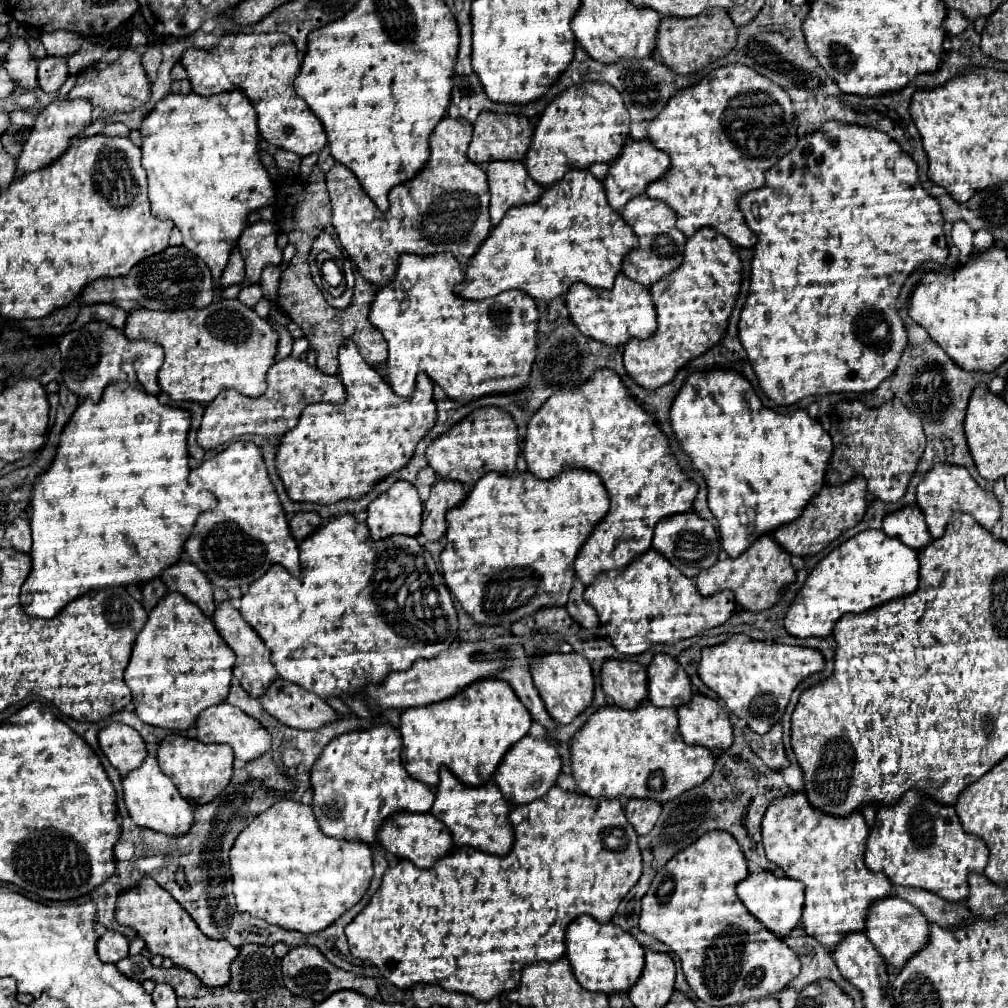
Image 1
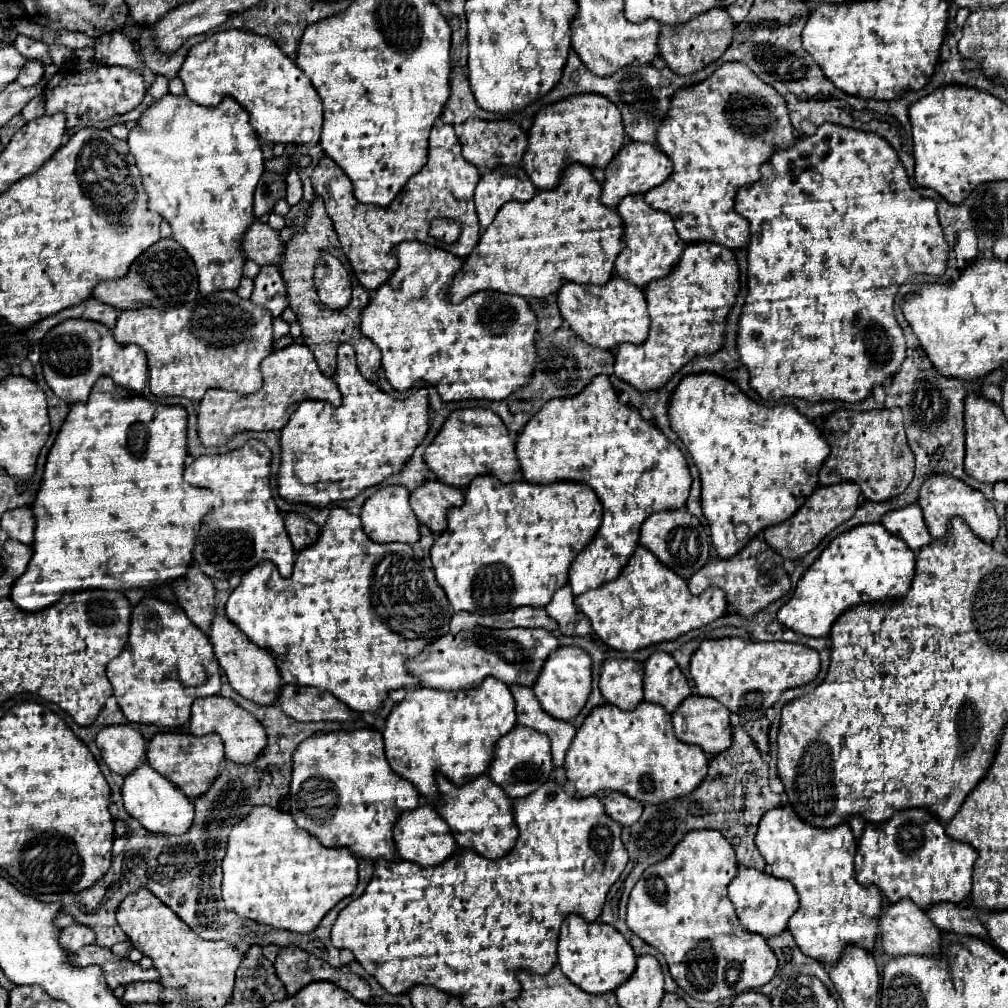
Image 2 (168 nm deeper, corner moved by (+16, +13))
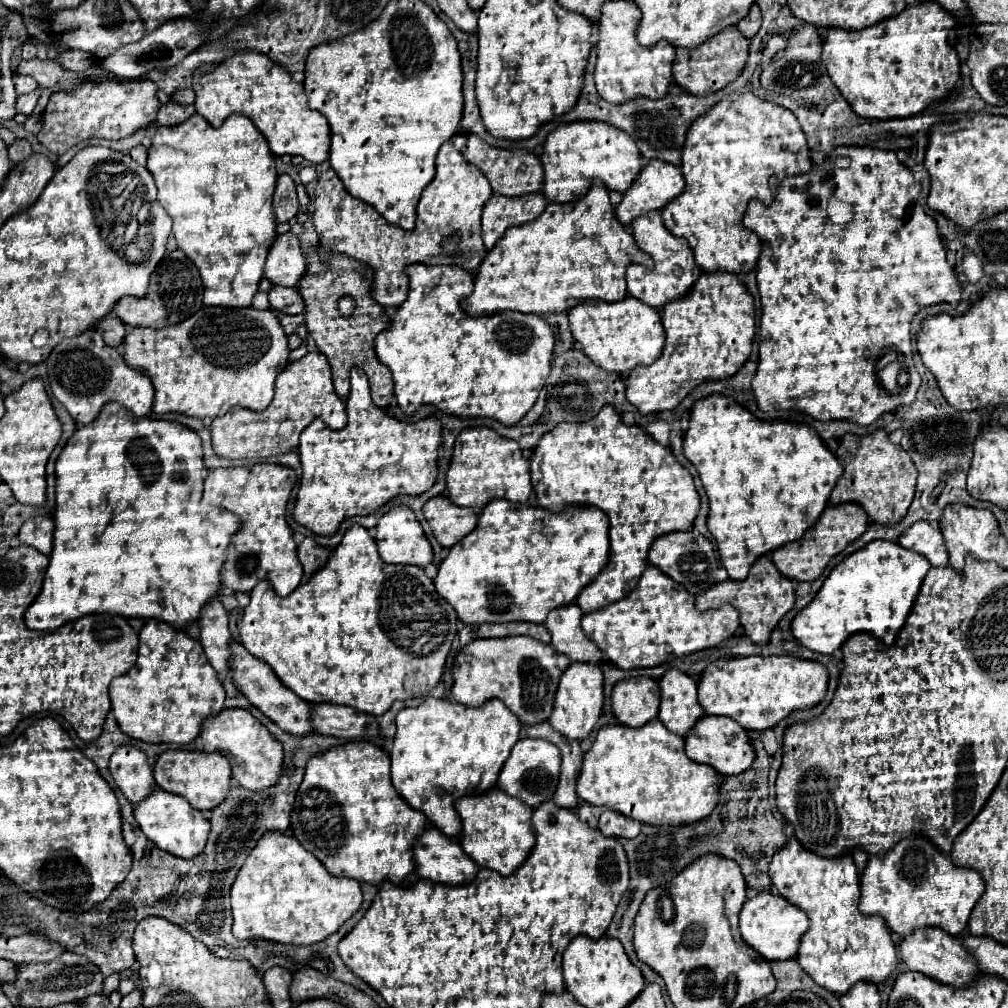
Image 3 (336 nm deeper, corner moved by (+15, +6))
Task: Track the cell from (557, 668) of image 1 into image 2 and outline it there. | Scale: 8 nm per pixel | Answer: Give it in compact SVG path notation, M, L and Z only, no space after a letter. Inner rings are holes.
M558 646L546 658L536 678L536 698L540 706L558 720L572 720L586 704L592 690L592 660L578 646Z

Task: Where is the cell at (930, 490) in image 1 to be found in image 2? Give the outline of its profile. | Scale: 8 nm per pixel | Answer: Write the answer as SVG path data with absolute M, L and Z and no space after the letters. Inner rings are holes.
M930 474L920 488L918 506L922 508L924 522L932 538L942 538L946 534L946 524L952 516L960 516L970 526L970 530L986 542L992 542L998 534L998 516L994 512L994 506L986 500L986 496L980 490L970 488L966 482L960 482L950 474Z

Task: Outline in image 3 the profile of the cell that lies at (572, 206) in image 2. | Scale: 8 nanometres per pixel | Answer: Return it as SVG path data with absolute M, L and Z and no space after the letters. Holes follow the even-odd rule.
M595 181L581 201L569 205L549 203L537 221L509 229L483 259L475 291L461 307L471 317L499 311L543 315L567 313L575 303L587 299L621 301L627 297L625 271L631 263L653 267L653 259L637 247L633 235L617 221L605 183Z

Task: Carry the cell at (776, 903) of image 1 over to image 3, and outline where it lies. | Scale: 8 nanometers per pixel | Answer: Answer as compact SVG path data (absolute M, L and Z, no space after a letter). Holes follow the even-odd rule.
M757 893L755 897L747 899L739 915L739 931L743 941L749 947L753 947L765 961L795 959L801 937L805 935L807 929L809 929L807 915L795 905L789 905L781 895L773 893Z

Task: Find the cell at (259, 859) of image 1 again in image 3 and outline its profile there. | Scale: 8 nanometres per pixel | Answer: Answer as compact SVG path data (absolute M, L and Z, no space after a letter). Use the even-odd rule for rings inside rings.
M265 833L259 845L253 849L237 881L231 889L231 905L233 905L233 935L239 941L247 939L267 939L275 943L289 943L289 945L313 945L329 935L333 935L353 913L361 909L363 895L361 887L355 879L345 877L329 877L325 867L317 863L317 859L307 851L301 849L301 843L285 833Z

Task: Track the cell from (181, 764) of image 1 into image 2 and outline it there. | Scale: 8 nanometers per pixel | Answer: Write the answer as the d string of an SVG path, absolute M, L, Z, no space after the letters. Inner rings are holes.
M156 732L148 742L146 760L164 778L174 782L188 798L198 798L218 776L220 760L224 758L224 746L218 734L194 736L182 732Z

